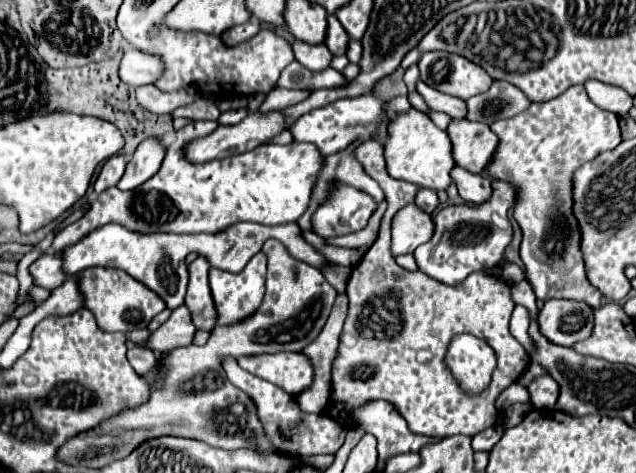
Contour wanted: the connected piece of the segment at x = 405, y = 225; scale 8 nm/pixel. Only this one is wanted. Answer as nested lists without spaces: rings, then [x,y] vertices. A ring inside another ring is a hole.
[[[415,203],[403,207],[393,219],[393,255],[413,253],[421,243],[433,237],[433,219],[429,213],[421,211]]]

